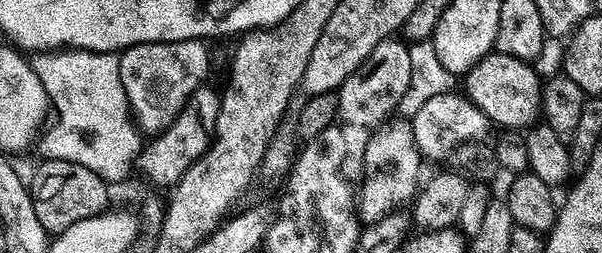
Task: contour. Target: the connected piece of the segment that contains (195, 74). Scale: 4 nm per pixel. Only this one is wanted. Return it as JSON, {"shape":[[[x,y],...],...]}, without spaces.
{"shape":[[[156,41],[155,43],[143,43],[142,45],[132,45],[129,49],[120,54],[121,62],[119,63],[119,75],[123,83],[123,91],[127,99],[133,97],[132,105],[137,105],[137,114],[132,116],[132,120],[141,117],[141,121],[136,124],[145,135],[156,135],[162,133],[167,128],[165,121],[170,124],[178,115],[185,110],[185,106],[190,104],[193,92],[201,85],[201,80],[209,73],[209,53],[205,50],[206,42],[199,41]]]}

